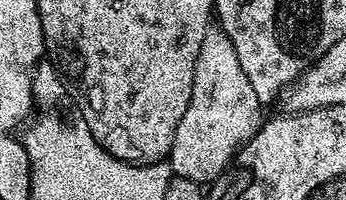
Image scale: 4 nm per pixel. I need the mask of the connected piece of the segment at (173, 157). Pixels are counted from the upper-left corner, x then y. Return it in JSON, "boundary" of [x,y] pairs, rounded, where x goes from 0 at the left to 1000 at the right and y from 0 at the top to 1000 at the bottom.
{"boundary":[[[636,135],[595,150],[578,275],[566,275],[566,375],[555,395],[555,495],[543,555],[509,635],[486,820],[500,880],[575,915],[618,905],[665,825],[676,780],[746,670],[763,600],[763,510],[728,455],[671,195]]]}

